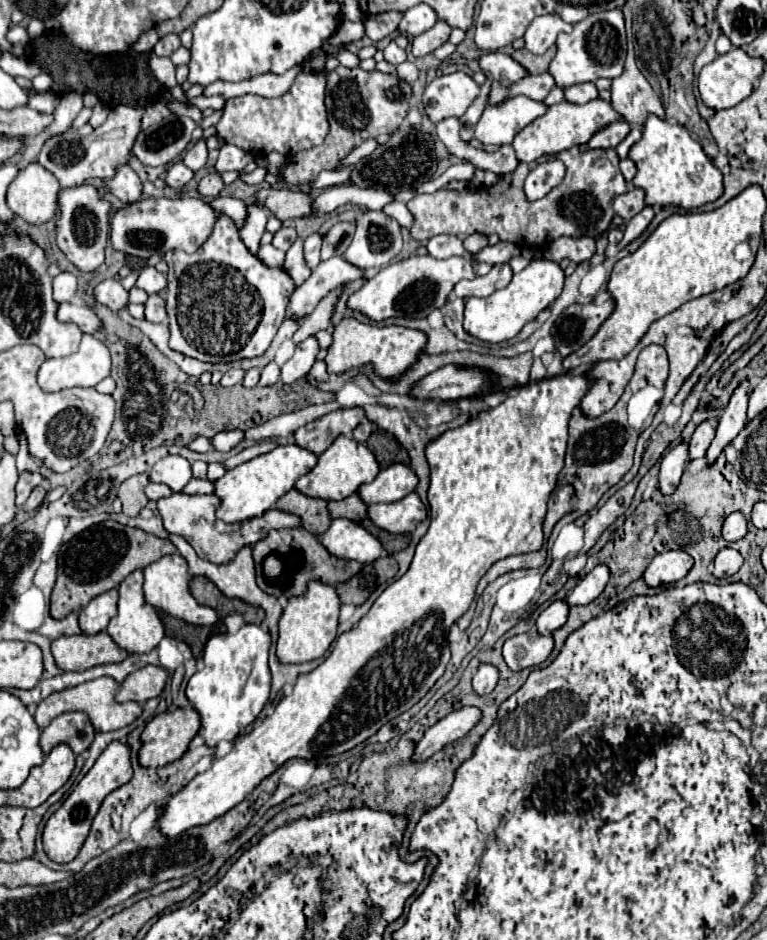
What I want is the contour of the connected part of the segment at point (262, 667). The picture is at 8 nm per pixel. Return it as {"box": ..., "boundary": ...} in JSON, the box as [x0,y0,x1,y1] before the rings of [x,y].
{"box":[187,624,271,748],"boundary":[[[245,624],[237,634],[211,636],[205,644],[203,668],[191,676],[187,698],[201,716],[199,734],[207,746],[215,748],[221,740],[235,740],[263,710],[271,690],[271,672],[267,666],[269,646],[271,634],[255,624]]]}

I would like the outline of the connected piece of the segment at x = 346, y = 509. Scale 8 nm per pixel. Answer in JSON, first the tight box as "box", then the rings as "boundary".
{"box":[329,494,367,522],"boundary":[[[351,494],[339,502],[329,502],[331,518],[347,518],[353,522],[361,522],[367,516],[367,506],[359,494]]]}

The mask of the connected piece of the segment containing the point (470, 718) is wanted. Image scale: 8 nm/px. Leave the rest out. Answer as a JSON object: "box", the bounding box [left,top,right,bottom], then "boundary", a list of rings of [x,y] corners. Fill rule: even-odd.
{"box":[411,706,481,762],"boundary":[[[465,706],[457,712],[447,714],[443,720],[433,724],[423,734],[423,738],[415,744],[411,760],[413,762],[423,762],[423,760],[431,758],[445,744],[463,738],[463,734],[467,734],[467,730],[471,730],[479,722],[479,718],[481,718],[481,712],[479,712],[479,708],[473,708],[473,706]]]}

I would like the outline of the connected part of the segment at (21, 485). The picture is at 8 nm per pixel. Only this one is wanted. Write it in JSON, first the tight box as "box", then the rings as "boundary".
{"box":[17,472,45,508],"boundary":[[[21,472],[19,474],[19,482],[17,482],[17,508],[21,508],[25,504],[25,500],[29,498],[31,490],[35,486],[41,486],[45,482],[45,478],[39,472]]]}

